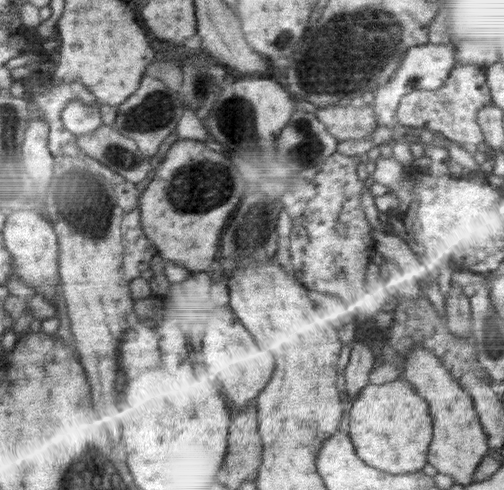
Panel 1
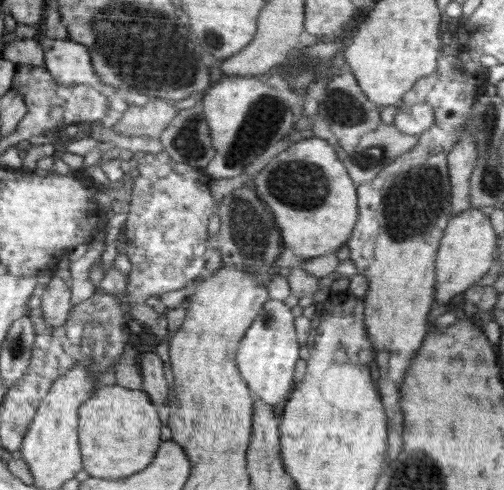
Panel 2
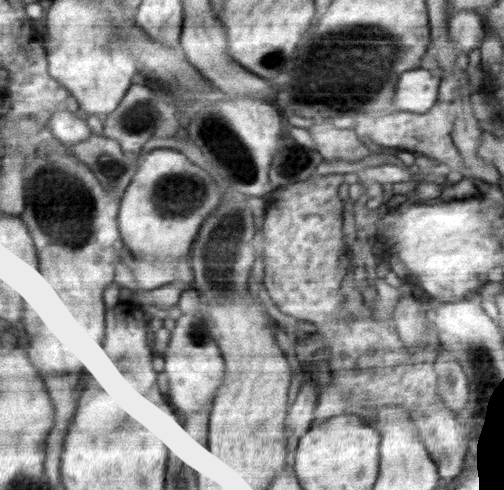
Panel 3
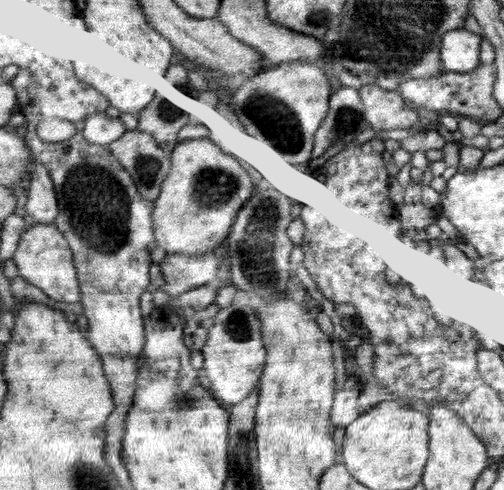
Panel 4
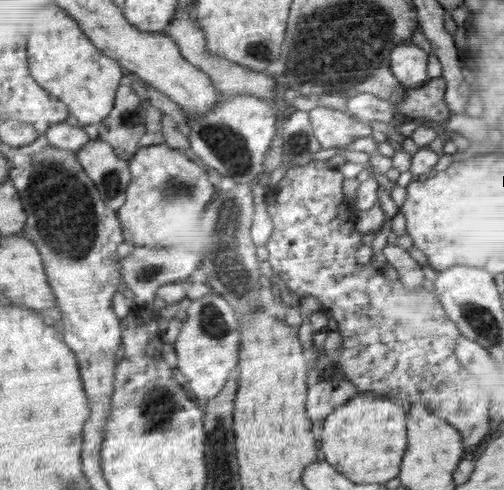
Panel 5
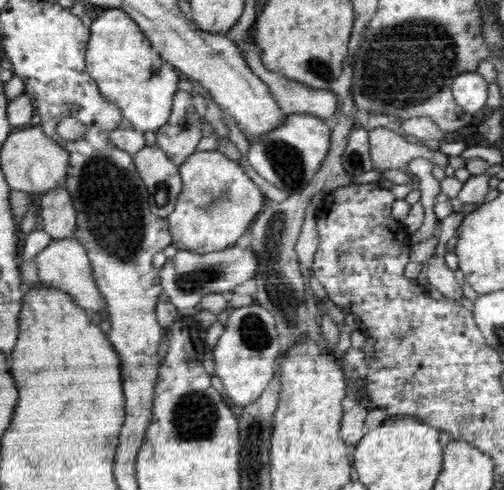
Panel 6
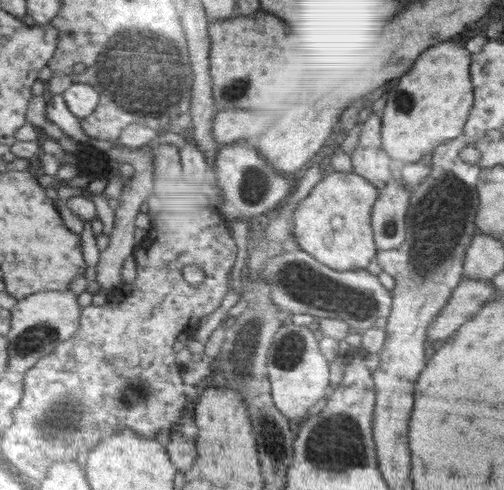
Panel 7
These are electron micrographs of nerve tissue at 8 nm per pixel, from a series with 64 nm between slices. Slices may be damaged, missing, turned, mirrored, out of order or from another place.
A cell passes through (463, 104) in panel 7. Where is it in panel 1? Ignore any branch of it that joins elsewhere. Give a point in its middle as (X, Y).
(102, 45)

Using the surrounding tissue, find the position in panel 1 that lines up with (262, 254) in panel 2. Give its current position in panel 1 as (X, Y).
(235, 257)

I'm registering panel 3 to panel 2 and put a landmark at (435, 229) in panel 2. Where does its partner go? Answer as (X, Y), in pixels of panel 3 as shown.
(39, 231)

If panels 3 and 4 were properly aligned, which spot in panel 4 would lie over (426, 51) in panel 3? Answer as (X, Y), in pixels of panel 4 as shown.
(467, 10)

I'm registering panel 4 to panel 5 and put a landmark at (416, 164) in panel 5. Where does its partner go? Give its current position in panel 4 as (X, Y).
(461, 158)

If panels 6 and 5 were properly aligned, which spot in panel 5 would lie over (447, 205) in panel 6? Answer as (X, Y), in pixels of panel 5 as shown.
(395, 181)

